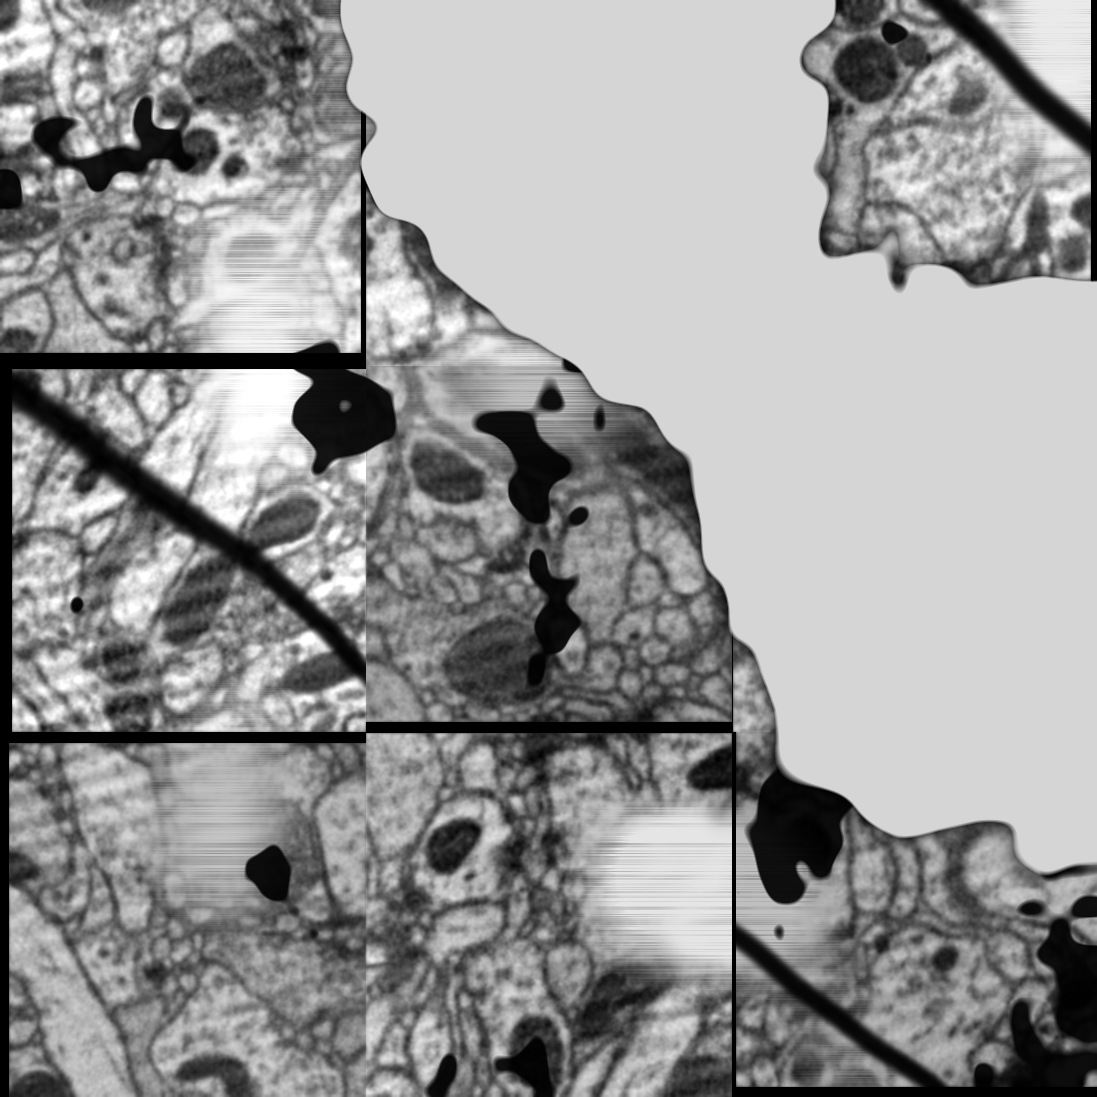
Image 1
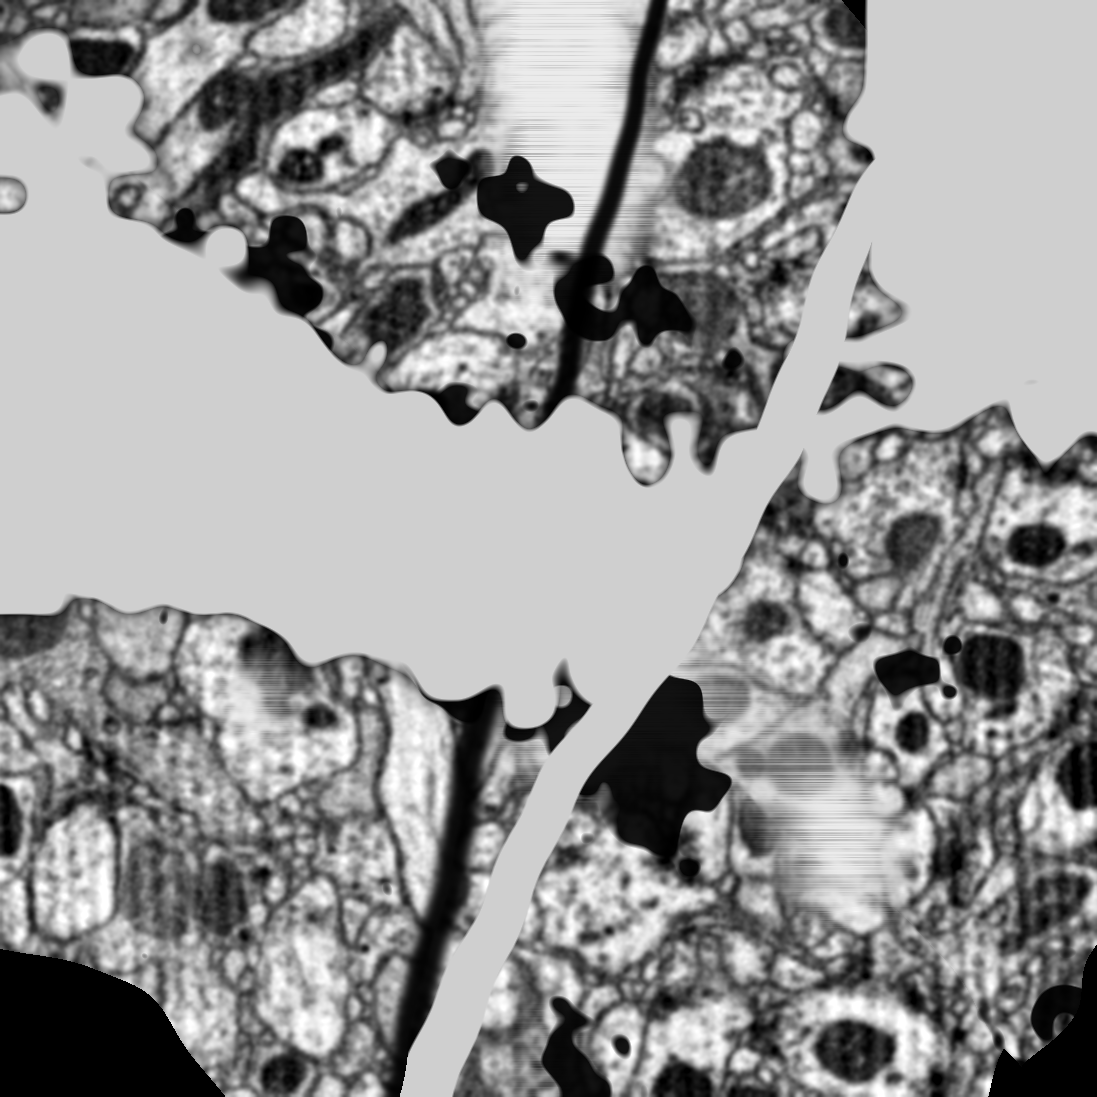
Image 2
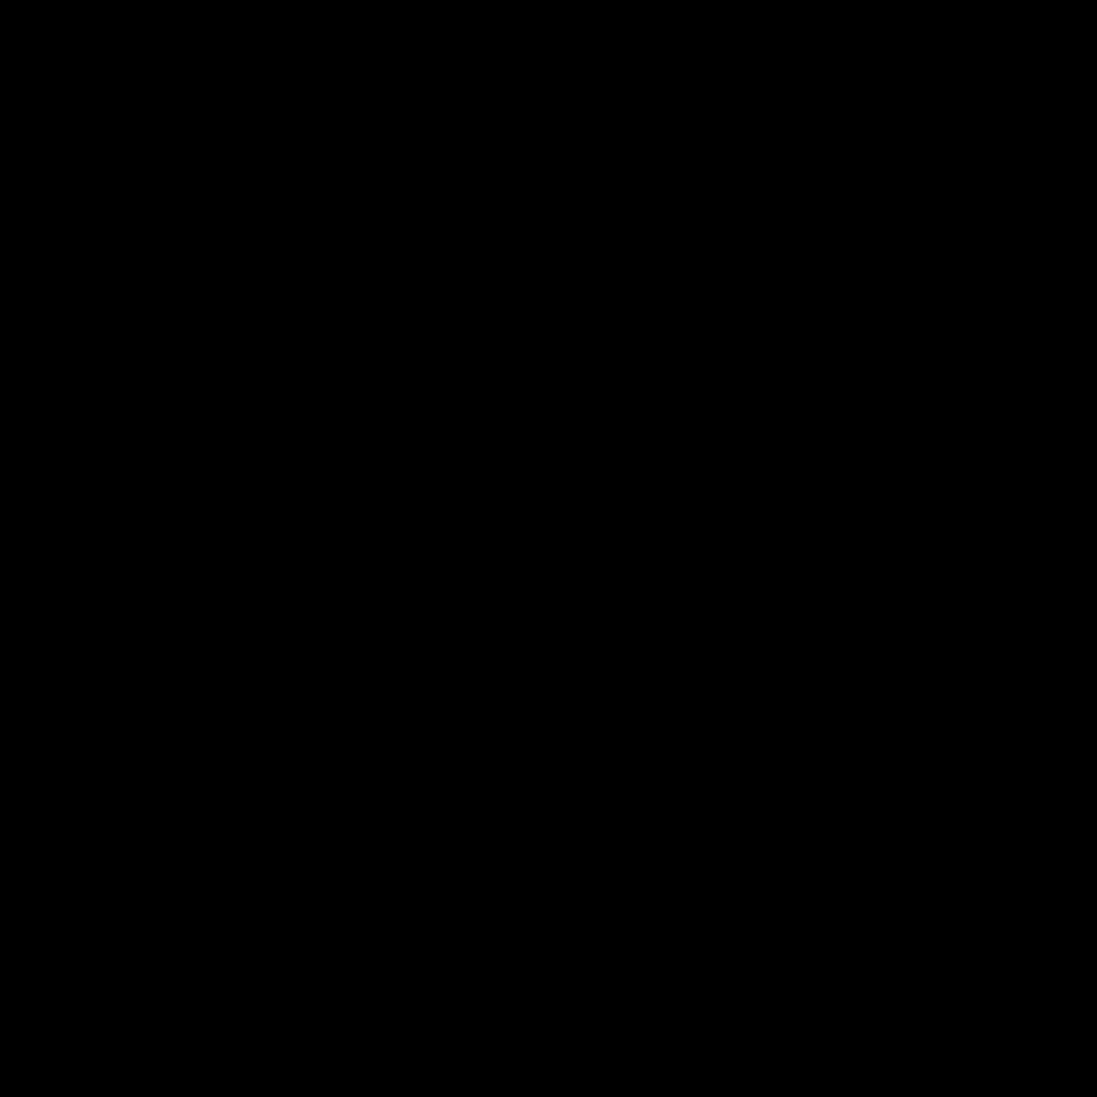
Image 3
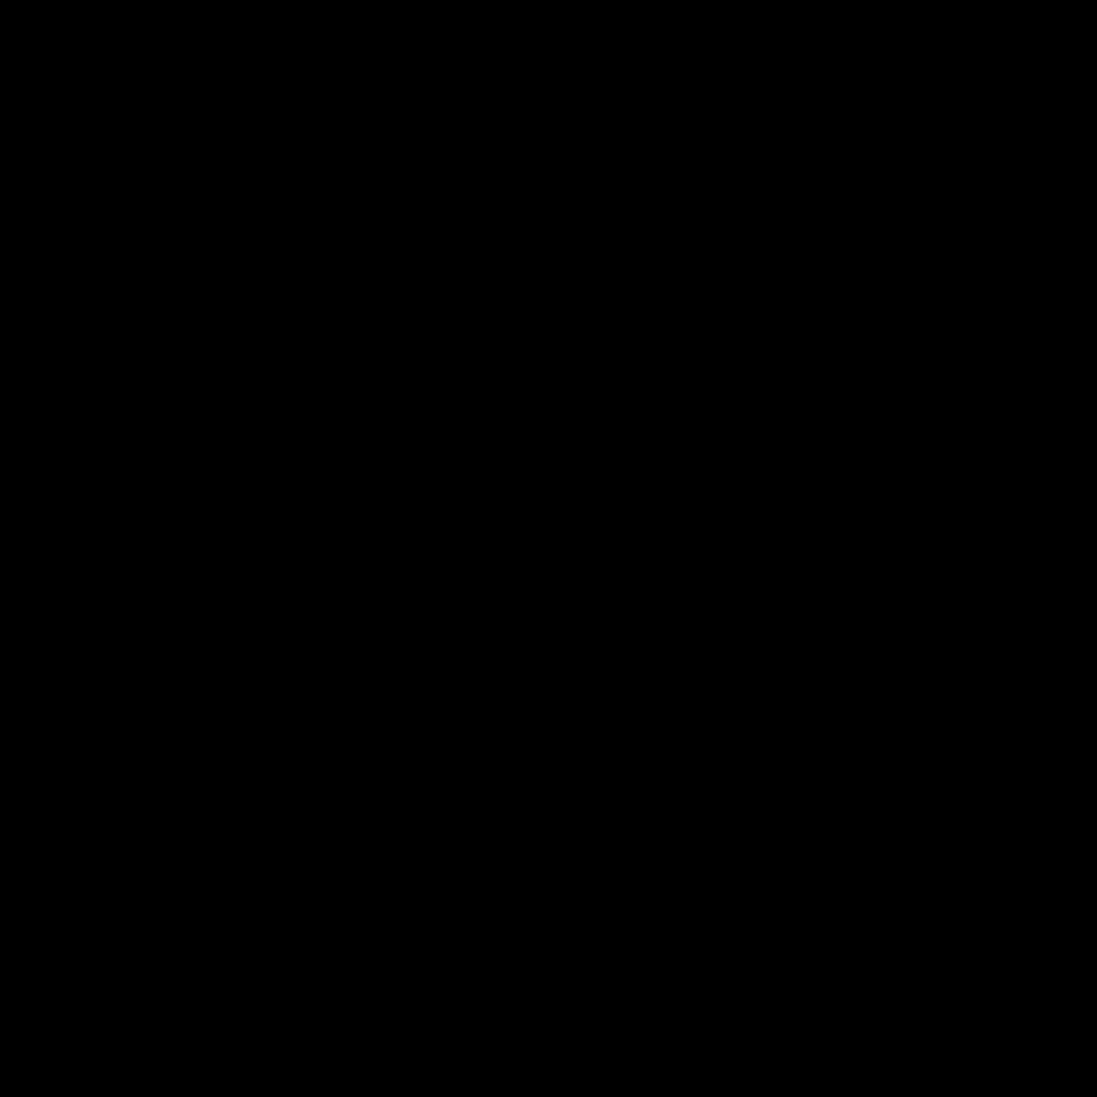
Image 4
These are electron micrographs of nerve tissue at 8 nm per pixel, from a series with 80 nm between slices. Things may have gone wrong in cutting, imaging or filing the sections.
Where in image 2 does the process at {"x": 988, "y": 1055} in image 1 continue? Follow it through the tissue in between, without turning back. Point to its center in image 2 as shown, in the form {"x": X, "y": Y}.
{"x": 576, "y": 826}

